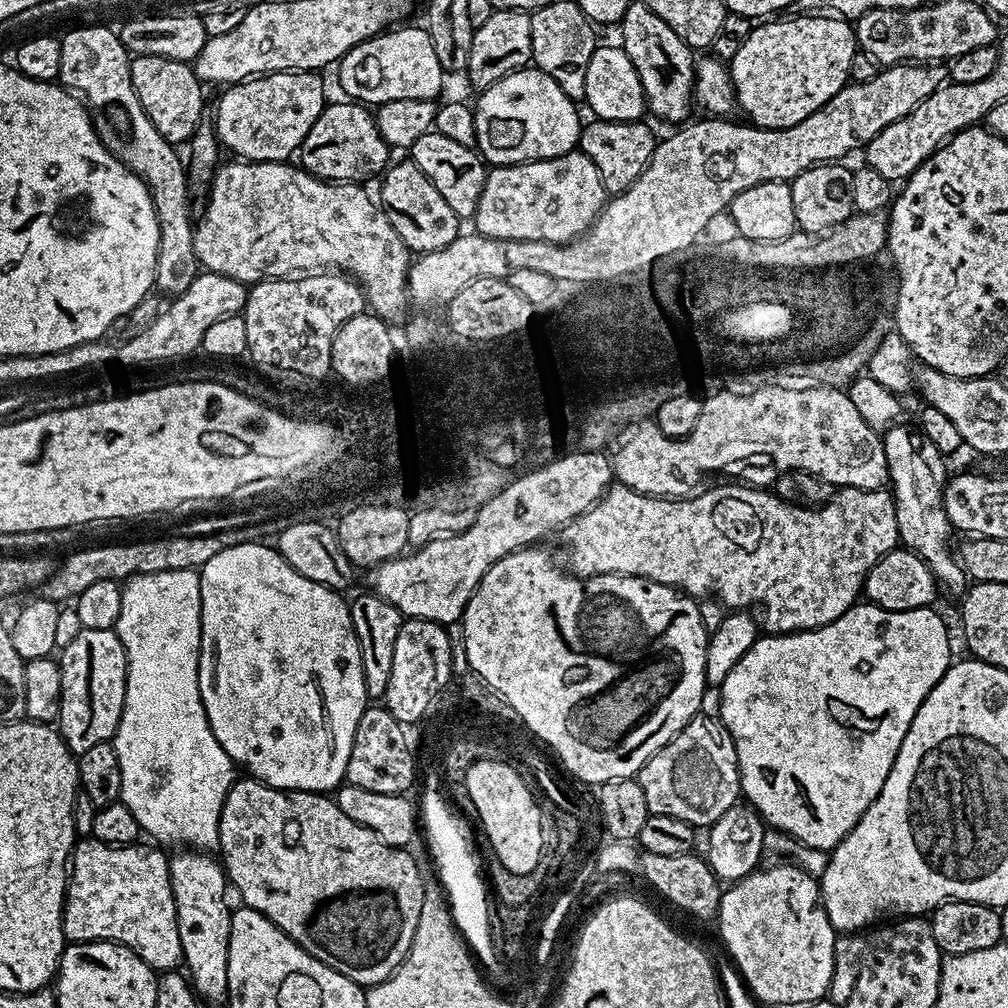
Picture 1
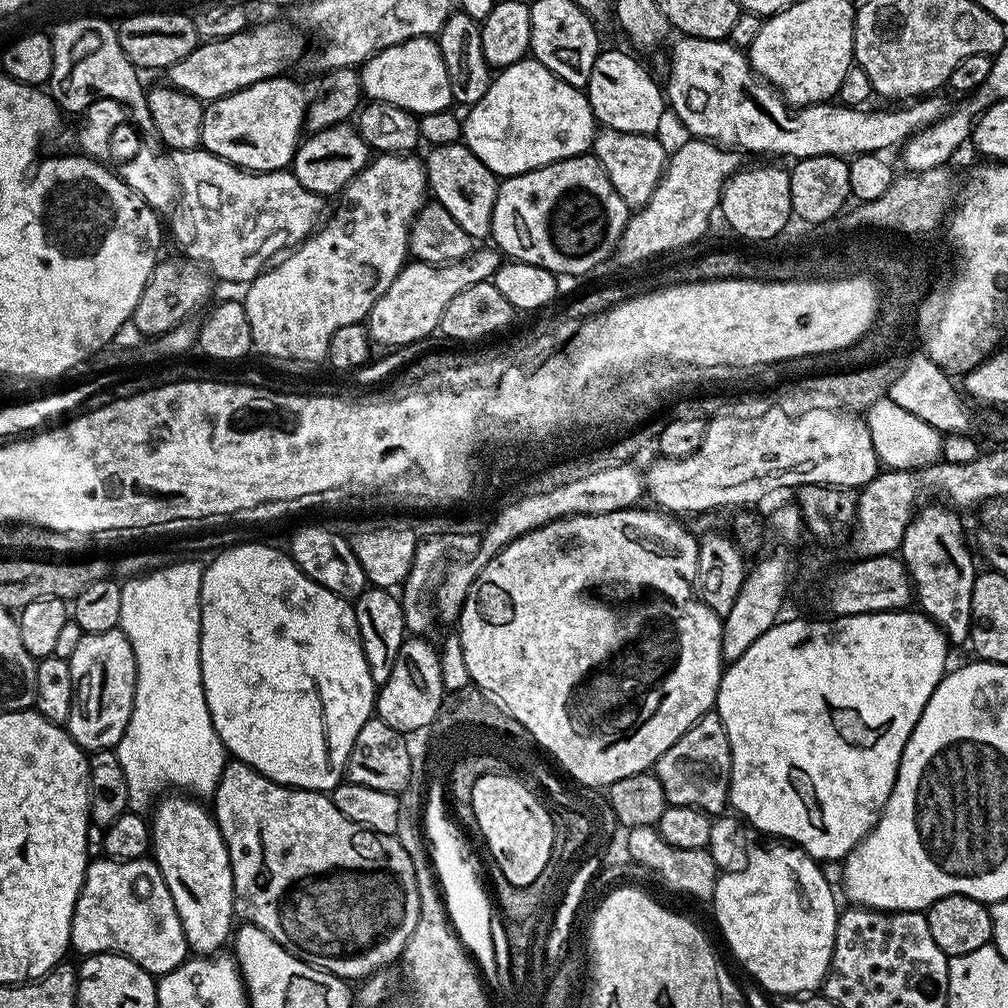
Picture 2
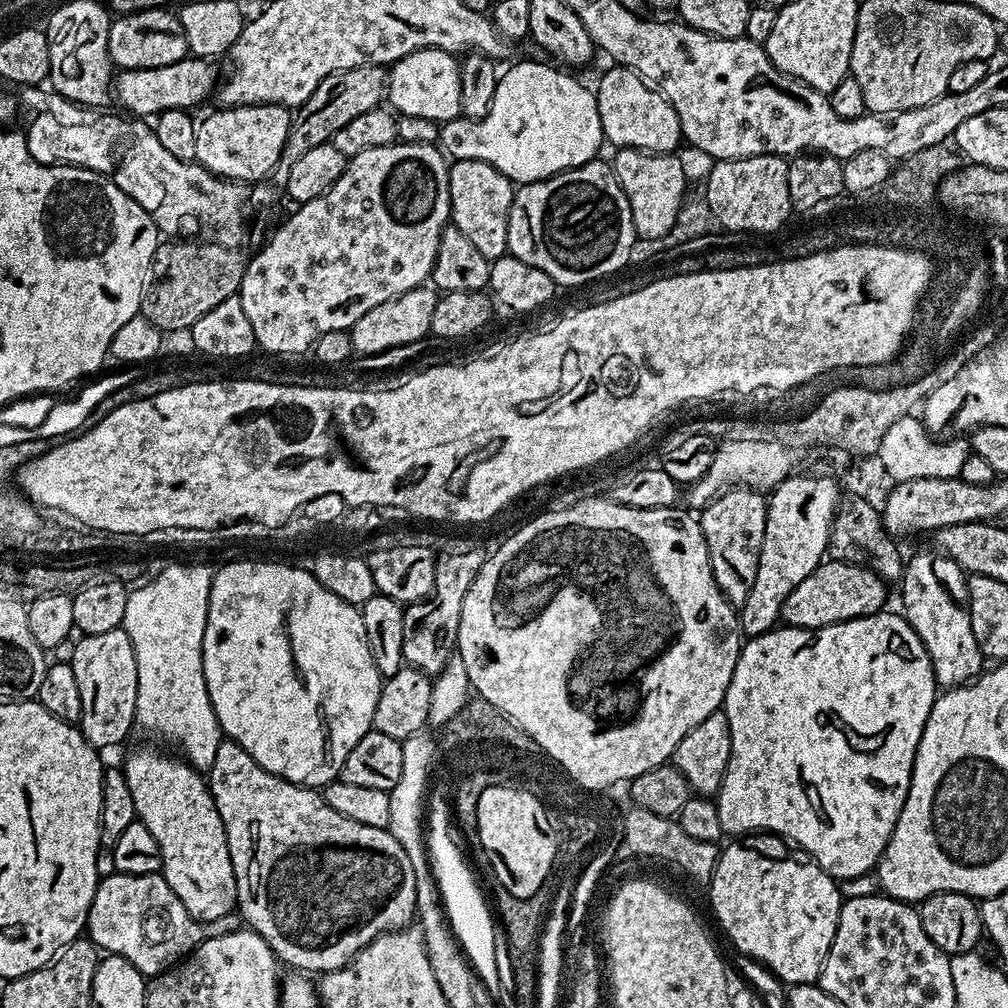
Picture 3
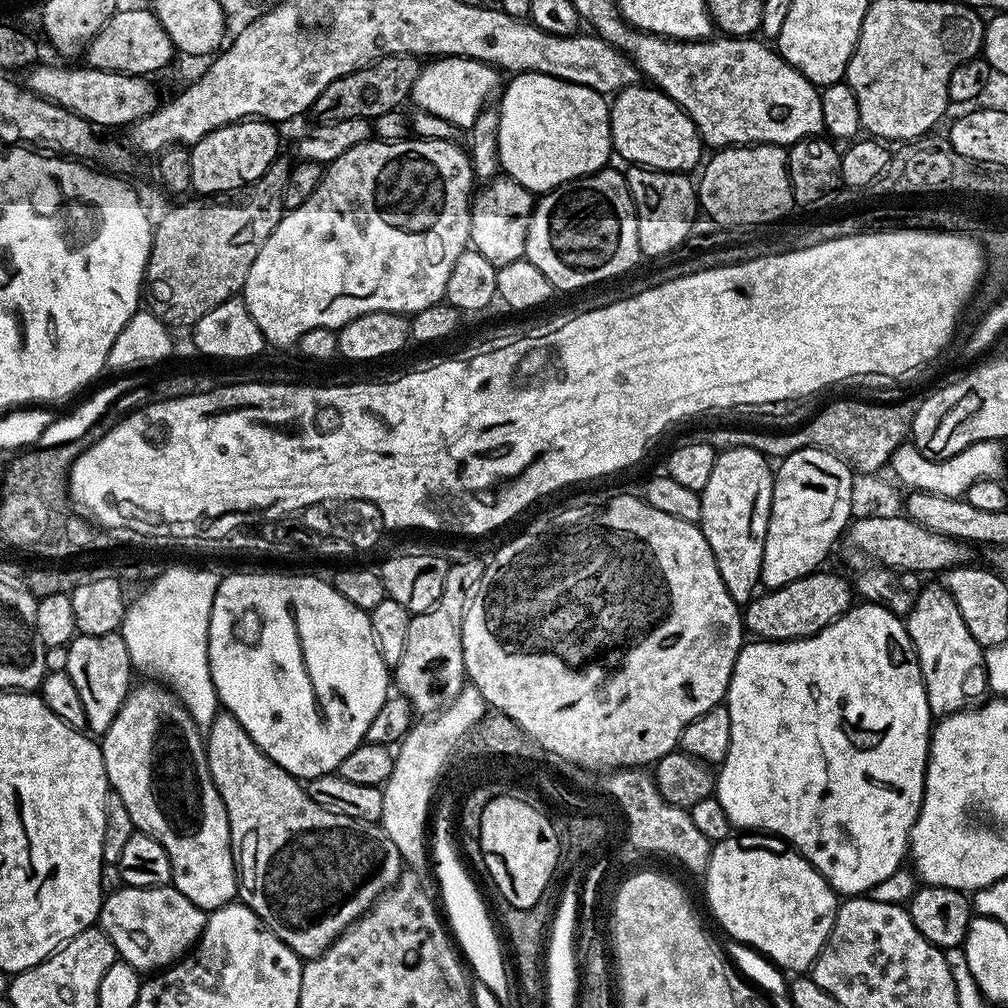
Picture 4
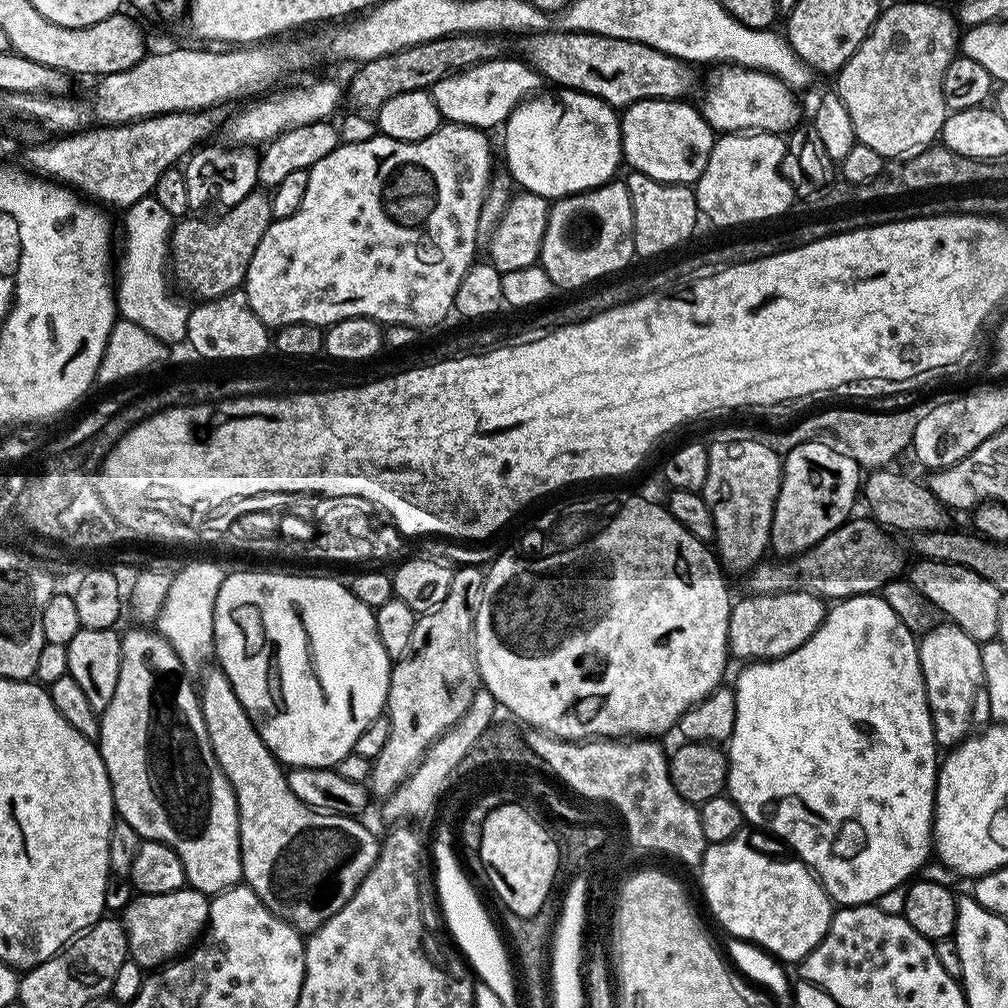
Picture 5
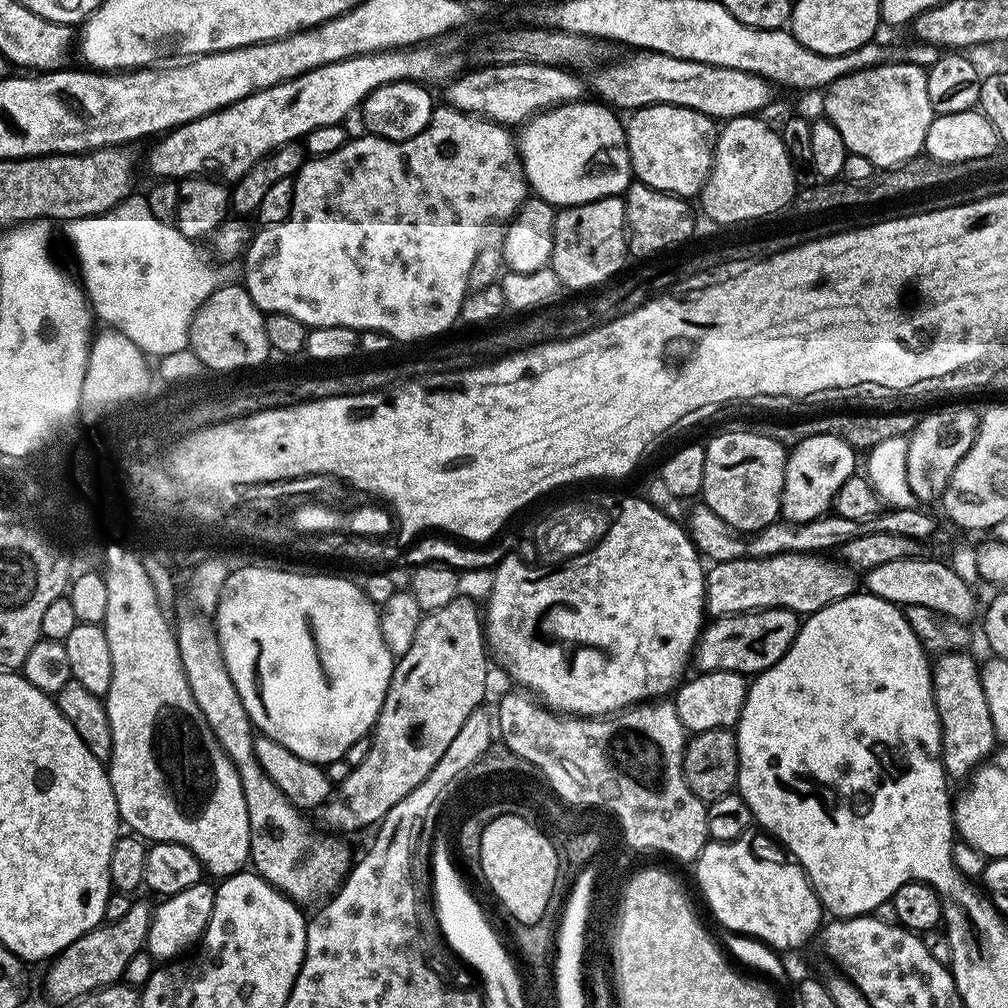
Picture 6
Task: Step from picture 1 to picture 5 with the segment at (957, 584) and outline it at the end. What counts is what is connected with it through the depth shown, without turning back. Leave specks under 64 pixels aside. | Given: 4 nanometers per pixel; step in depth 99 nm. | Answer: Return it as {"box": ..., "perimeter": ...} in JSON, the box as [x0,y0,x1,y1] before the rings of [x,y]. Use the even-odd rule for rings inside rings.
{"box":[919,622,989,749],"perimeter":[[[951,622],[936,624],[929,632],[919,637],[920,665],[926,686],[928,709],[932,712],[934,738],[941,749],[955,748],[973,735],[977,726],[983,725],[989,719],[981,645],[981,641],[970,638],[966,630]]]}

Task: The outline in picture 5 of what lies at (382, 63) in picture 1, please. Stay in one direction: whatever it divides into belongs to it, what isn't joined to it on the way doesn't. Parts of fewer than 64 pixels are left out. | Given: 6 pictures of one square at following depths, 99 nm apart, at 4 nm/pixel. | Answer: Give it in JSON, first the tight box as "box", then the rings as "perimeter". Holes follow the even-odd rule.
{"box":[430,58,542,130],"perimeter":[[[520,58],[508,59],[482,62],[433,84],[430,95],[434,98],[441,117],[450,124],[469,124],[471,128],[481,130],[499,129],[525,98],[536,95],[542,88],[542,77],[531,64]]]}

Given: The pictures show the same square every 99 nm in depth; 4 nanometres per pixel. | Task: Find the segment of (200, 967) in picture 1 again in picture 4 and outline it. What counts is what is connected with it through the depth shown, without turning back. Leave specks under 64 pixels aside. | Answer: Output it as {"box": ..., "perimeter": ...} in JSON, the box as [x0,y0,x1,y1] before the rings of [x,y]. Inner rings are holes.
{"box":[99,682,238,910],"perimeter":[[[160,682],[151,683],[137,683],[133,687],[118,710],[114,722],[110,722],[110,730],[103,732],[99,741],[108,786],[115,796],[126,802],[126,811],[136,830],[162,842],[166,854],[170,854],[171,887],[186,894],[186,898],[190,898],[194,906],[215,910],[223,904],[233,903],[238,896],[236,857],[232,854],[226,806],[218,794],[218,786],[214,786],[214,778],[210,778],[208,749],[202,729],[171,688]]]}

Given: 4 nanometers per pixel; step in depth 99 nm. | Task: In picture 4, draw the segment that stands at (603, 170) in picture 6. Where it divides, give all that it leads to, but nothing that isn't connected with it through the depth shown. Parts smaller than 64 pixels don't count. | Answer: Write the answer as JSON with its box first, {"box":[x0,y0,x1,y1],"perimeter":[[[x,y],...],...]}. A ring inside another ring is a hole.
{"box":[499,72,613,194],"perimeter":[[[517,72],[499,93],[500,167],[533,194],[600,171],[613,159],[610,107],[605,93],[537,72]]]}

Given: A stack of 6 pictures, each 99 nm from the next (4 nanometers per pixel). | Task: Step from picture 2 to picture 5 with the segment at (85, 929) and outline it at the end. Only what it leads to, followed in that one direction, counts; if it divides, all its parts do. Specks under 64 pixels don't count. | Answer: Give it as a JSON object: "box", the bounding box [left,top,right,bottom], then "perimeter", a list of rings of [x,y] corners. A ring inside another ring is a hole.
{"box":[122,886,209,970],"perimeter":[[[187,886],[170,894],[137,895],[122,913],[131,960],[142,969],[156,970],[183,957],[201,939],[208,926],[209,903],[209,897],[203,892]]]}

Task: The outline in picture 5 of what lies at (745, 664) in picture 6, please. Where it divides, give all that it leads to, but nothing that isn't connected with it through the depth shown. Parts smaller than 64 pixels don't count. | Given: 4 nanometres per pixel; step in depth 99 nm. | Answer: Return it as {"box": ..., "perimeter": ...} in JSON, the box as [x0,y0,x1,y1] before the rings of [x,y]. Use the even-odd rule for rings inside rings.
{"box":[728,590,826,662],"perimeter":[[[803,590],[778,594],[744,594],[730,610],[728,650],[740,662],[777,660],[802,646],[818,630],[824,620],[826,604],[823,599]]]}

